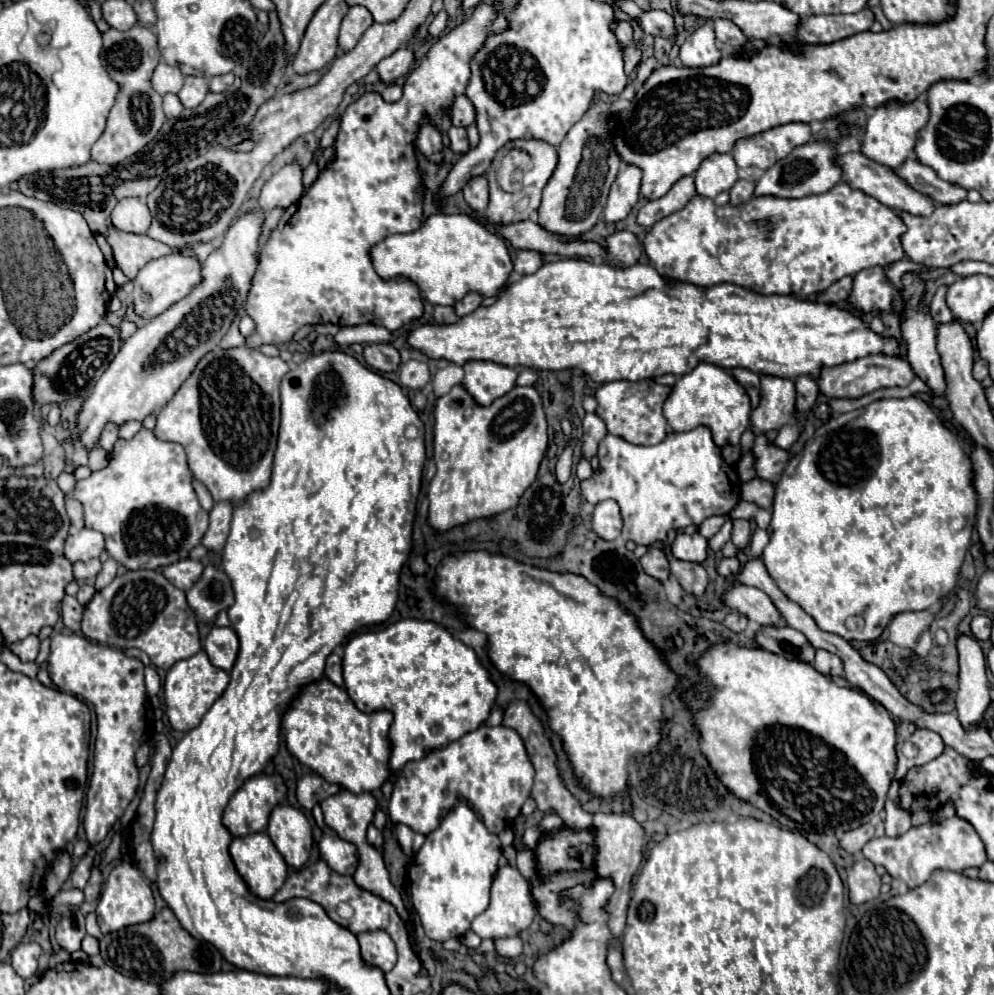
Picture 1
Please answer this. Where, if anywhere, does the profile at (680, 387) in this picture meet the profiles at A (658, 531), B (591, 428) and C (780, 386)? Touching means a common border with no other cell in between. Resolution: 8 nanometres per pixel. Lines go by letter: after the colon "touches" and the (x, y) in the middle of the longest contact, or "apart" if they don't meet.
A: touches (696, 427)
B: apart
C: touches (750, 417)

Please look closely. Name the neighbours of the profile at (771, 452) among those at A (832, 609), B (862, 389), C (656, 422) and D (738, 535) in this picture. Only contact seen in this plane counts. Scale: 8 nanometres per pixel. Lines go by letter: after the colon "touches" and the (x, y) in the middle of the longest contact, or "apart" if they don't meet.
A: touches (782, 471)
B: apart
C: apart
D: apart

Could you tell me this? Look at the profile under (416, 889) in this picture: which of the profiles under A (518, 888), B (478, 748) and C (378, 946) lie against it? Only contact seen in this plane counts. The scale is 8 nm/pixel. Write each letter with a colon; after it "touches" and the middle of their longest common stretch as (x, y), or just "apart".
A: touches (489, 900)
B: touches (476, 814)
C: apart

